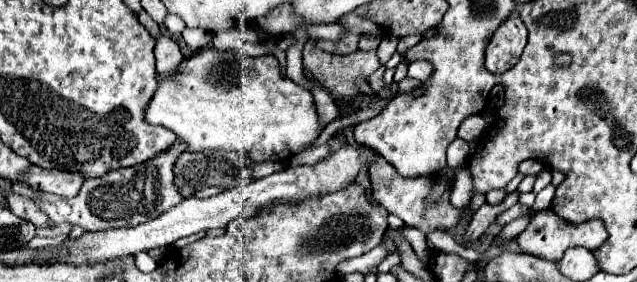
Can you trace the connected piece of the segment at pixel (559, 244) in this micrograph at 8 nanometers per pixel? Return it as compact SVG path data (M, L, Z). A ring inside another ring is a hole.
M540 210L532 216L528 228L516 238L516 242L520 244L520 248L524 252L530 252L530 254L536 254L536 256L542 256L546 260L560 260L564 256L564 252L568 248L574 248L574 246L582 246L582 248L588 248L588 250L598 250L604 240L608 238L608 232L604 228L604 222L602 220L588 220L588 222L582 222L582 224L572 224L560 216L556 216L552 210Z

